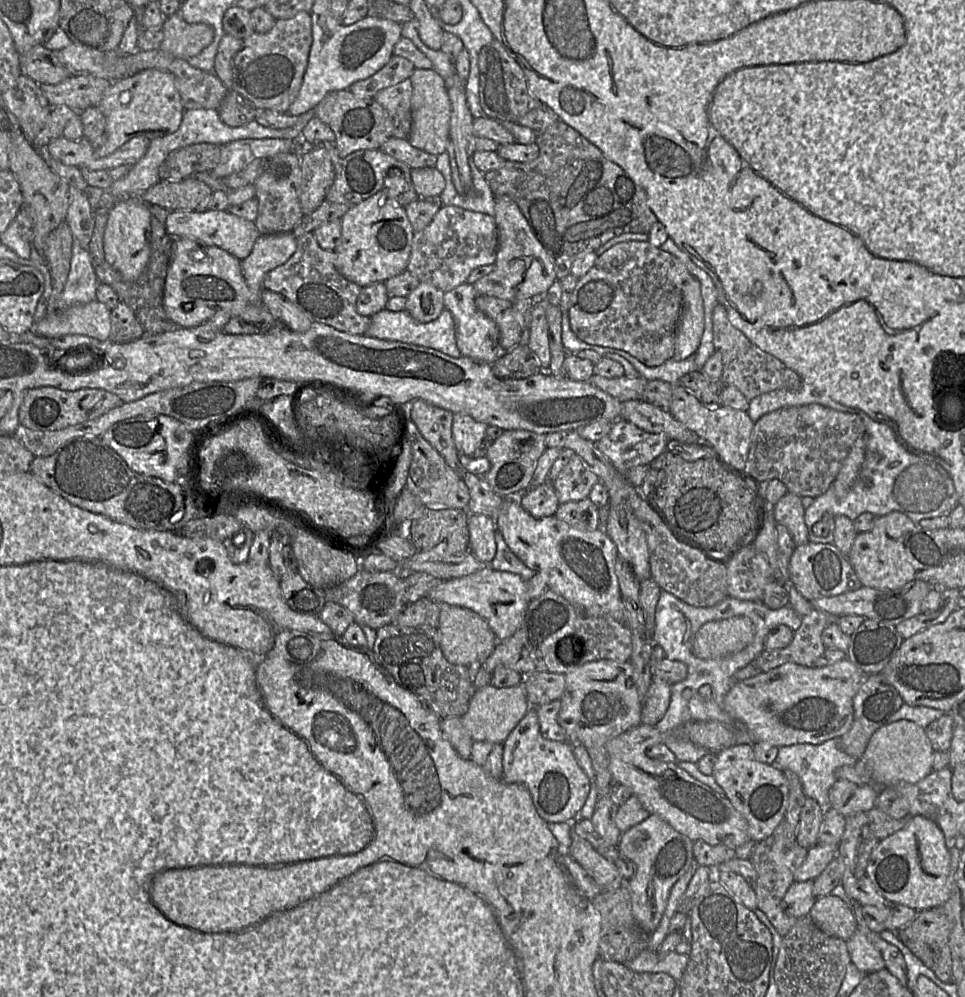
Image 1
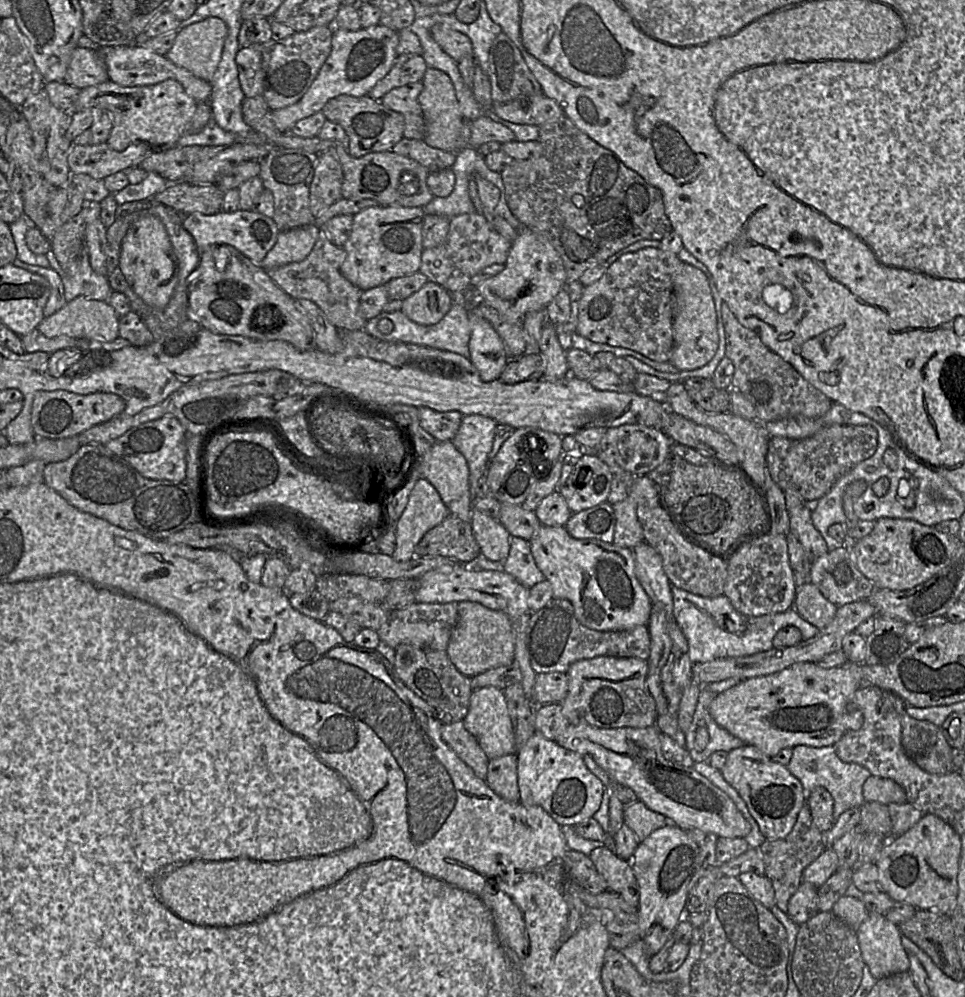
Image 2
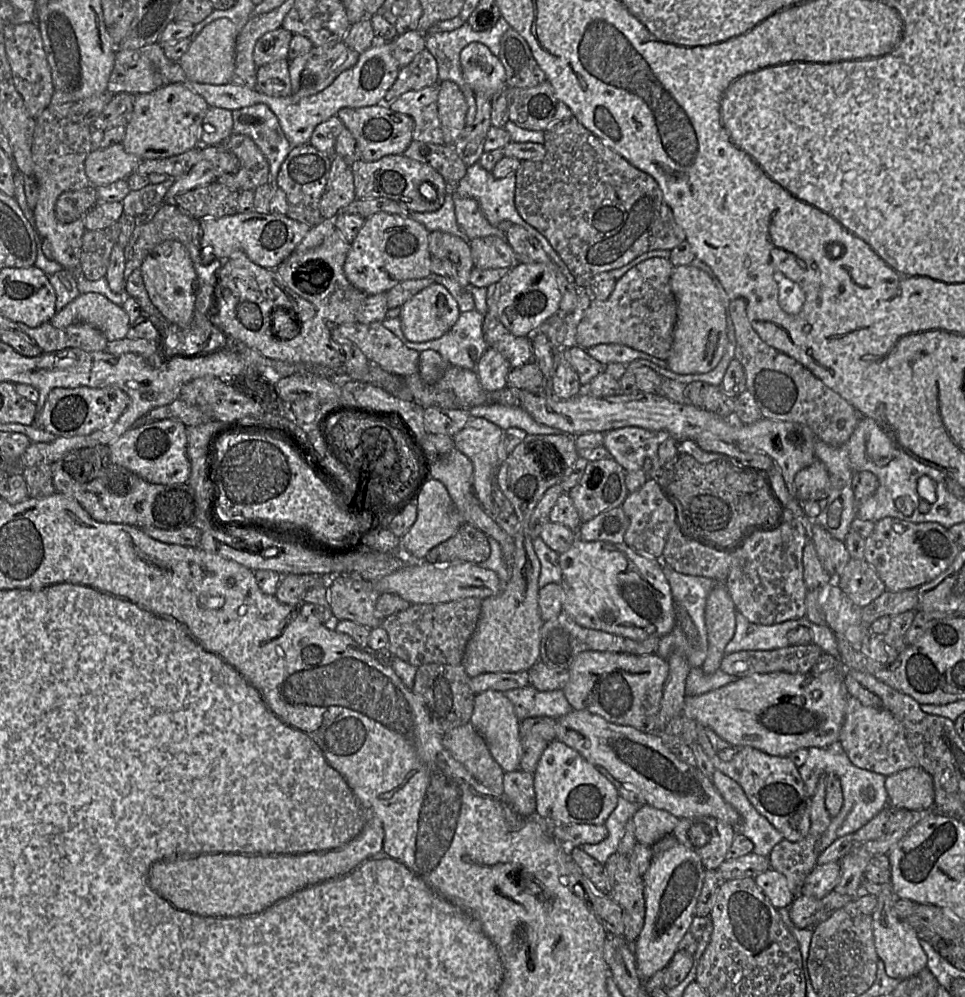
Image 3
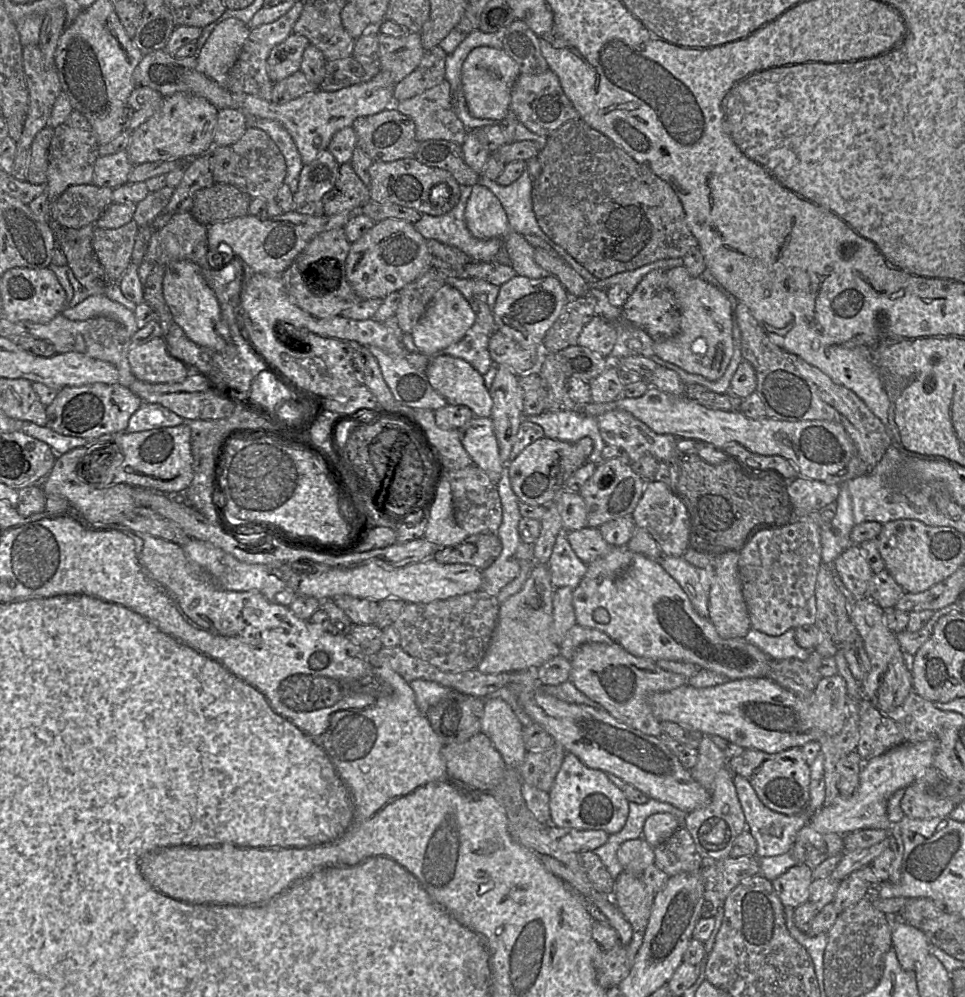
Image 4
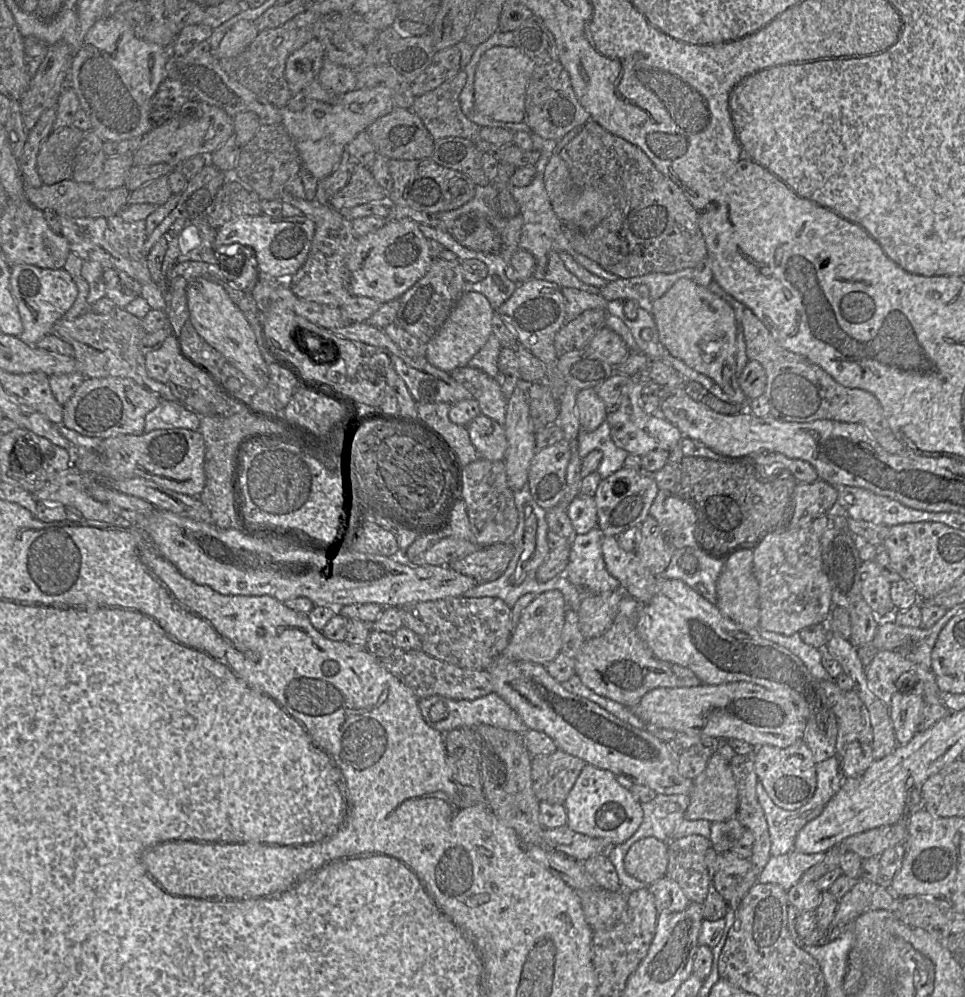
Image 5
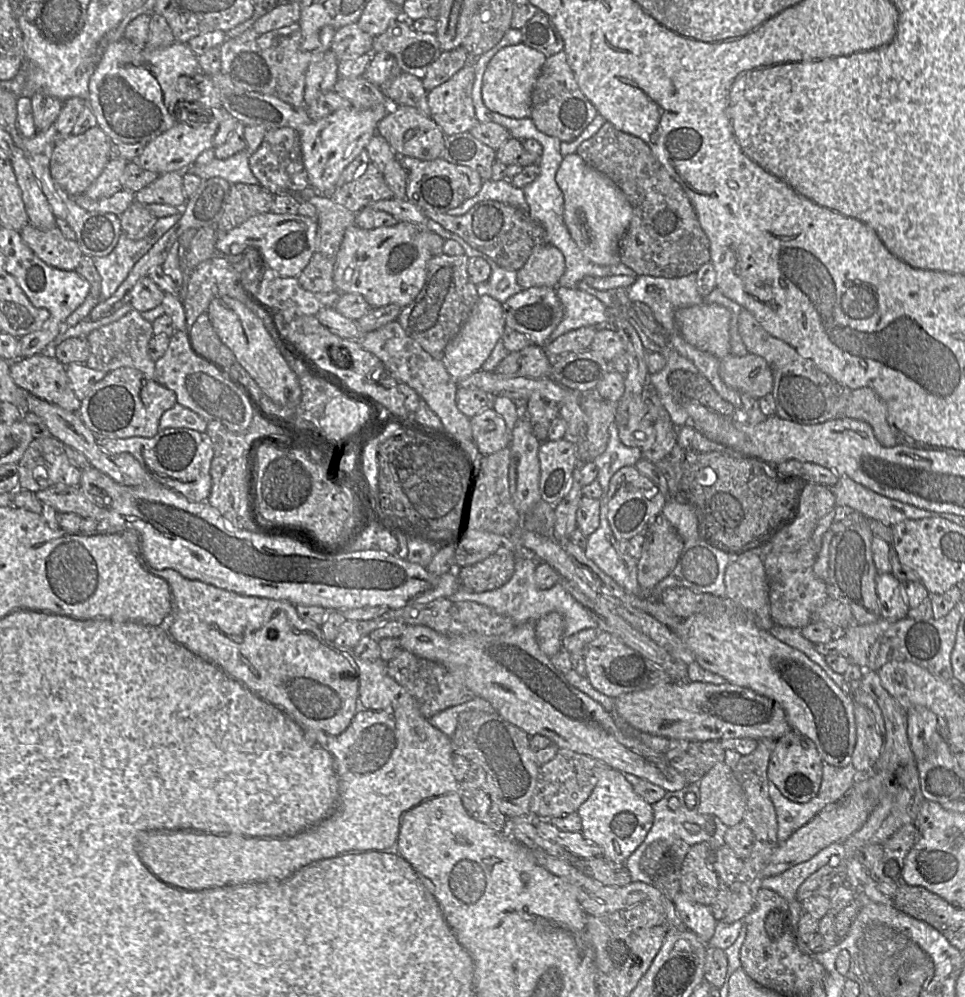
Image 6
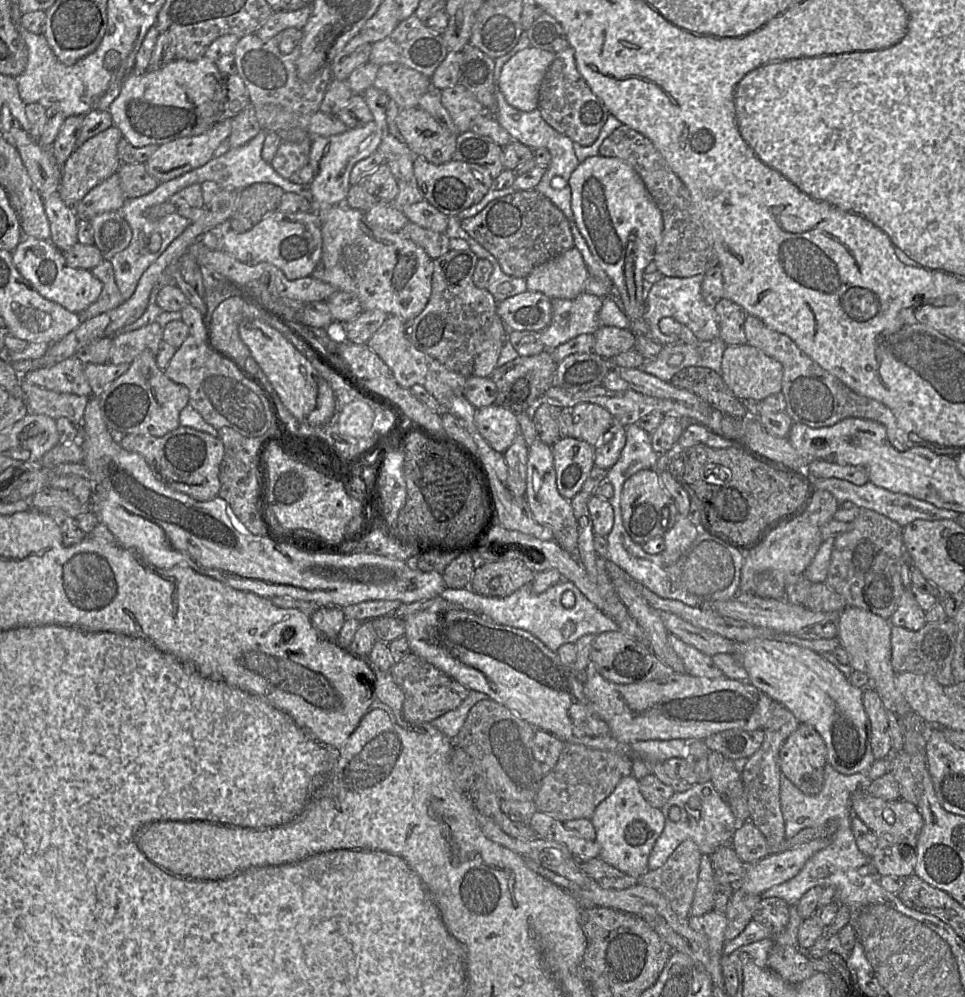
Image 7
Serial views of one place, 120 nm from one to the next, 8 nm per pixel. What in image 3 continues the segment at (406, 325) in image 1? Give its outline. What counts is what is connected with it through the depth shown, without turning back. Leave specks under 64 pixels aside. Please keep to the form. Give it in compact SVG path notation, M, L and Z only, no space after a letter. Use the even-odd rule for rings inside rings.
M476 310L463 312L459 315L454 326L442 337L421 343L411 342L405 337L399 318L387 319L386 317L386 319L382 321L382 325L395 334L407 348L419 353L426 350L436 351L449 365L458 366L476 372L478 361L488 348L482 332L483 319L484 315Z

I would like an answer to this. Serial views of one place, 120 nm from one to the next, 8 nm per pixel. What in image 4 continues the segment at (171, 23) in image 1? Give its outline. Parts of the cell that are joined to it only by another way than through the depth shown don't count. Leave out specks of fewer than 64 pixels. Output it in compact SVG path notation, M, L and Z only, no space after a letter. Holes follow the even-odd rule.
M237 18L218 23L196 55L200 72L226 86L227 75L247 40L251 28Z

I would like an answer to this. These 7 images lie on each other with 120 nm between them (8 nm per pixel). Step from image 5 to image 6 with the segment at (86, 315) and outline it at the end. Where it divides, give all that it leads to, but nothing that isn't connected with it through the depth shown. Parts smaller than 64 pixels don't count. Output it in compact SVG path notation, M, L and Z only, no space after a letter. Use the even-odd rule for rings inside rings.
M131 310L119 320L93 330L85 337L90 345L90 356L85 365L106 373L125 367L135 368L147 380L156 380L155 362L148 353L148 344L153 336L152 323L143 318L140 312Z

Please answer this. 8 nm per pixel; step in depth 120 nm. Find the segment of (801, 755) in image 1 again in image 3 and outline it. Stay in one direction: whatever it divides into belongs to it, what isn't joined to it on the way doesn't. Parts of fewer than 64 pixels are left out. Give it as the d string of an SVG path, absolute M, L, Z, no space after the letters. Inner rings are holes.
M838 746L808 748L807 758L803 765L798 767L798 770L808 797L814 795L819 777L822 774L834 774L841 782L843 804L838 814L831 818L828 827L818 841L818 854L837 838L855 833L881 810L889 807L888 794L885 789L886 776L855 766Z

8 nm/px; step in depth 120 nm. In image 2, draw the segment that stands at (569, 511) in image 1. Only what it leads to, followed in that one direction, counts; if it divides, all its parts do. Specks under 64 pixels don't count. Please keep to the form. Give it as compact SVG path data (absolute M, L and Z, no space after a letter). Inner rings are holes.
M603 502L592 508L572 513L564 528L576 539L597 539L613 543L616 519L613 505Z

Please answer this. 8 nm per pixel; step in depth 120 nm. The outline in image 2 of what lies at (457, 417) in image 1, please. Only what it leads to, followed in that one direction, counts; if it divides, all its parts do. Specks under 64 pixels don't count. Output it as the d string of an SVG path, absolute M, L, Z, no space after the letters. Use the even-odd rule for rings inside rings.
M470 414L462 418L452 439L456 449L465 457L469 466L469 483L472 488L482 487L489 464L497 422L490 417Z

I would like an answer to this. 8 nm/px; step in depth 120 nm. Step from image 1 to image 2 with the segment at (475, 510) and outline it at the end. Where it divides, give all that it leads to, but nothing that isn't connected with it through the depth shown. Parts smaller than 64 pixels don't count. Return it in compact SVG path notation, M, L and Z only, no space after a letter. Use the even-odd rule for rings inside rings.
M501 503L498 520L511 536L530 540L541 527L533 511L525 510L522 505Z

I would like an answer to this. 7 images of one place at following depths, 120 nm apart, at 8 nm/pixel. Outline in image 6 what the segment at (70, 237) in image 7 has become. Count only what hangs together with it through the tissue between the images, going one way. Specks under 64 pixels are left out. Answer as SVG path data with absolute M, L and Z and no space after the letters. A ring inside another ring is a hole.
M13 146L10 161L21 190L29 223L41 230L57 228L57 218L27 163L22 149Z

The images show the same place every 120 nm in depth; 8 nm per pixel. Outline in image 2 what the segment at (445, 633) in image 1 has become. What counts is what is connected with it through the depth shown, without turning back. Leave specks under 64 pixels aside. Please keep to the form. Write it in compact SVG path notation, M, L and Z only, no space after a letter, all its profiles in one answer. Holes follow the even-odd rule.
M461 601L457 605L458 620L445 651L458 671L465 676L474 677L492 668L512 664L515 637L508 616L478 602Z

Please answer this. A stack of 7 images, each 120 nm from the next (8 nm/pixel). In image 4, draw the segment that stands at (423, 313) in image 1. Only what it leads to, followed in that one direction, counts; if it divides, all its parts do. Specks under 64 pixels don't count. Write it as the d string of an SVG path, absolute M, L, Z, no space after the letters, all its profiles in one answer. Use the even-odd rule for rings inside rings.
M444 285L433 297L430 305L411 331L413 343L421 353L430 357L459 342L476 322L476 315L468 300L454 287Z

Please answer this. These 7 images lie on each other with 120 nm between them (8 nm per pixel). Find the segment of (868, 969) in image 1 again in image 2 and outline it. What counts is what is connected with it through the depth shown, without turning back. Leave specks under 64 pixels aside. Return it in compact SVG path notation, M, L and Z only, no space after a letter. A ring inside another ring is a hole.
M869 913L856 931L861 954L872 976L881 979L896 973L908 972L910 961L902 944L902 933L898 925L889 921L886 915Z

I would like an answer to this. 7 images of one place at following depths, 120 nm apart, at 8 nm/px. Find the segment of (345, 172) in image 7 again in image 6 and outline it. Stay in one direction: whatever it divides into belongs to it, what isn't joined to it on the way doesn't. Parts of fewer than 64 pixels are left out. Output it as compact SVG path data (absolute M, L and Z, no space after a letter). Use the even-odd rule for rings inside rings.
M389 102L370 109L354 107L338 110L331 115L312 121L300 135L304 169L308 172L309 183L319 194L330 196L343 170L363 151L376 134L378 123L390 113Z

